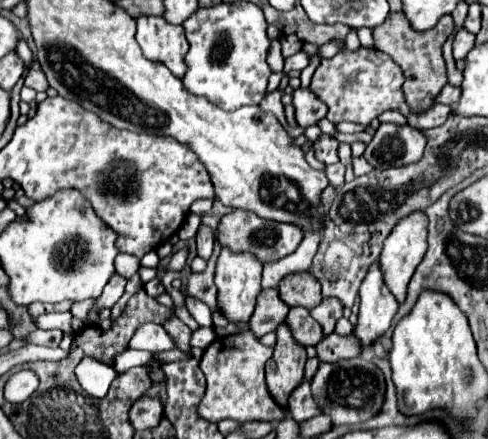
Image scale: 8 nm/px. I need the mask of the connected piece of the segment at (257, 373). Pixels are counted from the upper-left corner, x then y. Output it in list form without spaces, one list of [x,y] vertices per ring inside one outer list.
[[[248,330],[248,332],[240,332],[240,334],[234,334],[234,336],[224,336],[224,338],[216,338],[206,350],[204,350],[204,356],[200,360],[200,368],[206,376],[206,394],[198,406],[198,414],[208,420],[208,422],[220,422],[220,420],[236,420],[236,422],[280,422],[286,418],[286,408],[282,408],[268,392],[266,388],[266,382],[264,382],[264,364],[268,362],[268,358],[272,356],[272,348],[268,346],[262,346],[258,342],[258,338]]]

